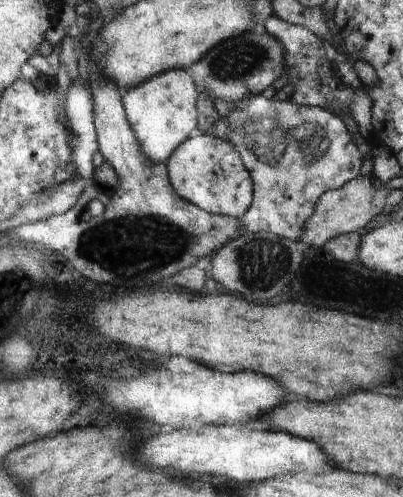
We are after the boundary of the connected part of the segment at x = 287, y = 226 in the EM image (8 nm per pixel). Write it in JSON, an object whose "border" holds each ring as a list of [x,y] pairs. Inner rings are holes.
{"border":[[[258,94],[242,107],[224,116],[228,125],[228,140],[237,147],[253,180],[253,205],[241,217],[246,232],[270,232],[300,243],[305,237],[305,225],[316,213],[317,201],[329,190],[341,188],[360,175],[362,155],[350,139],[350,133],[328,108],[298,105],[288,101],[268,100]]]}

